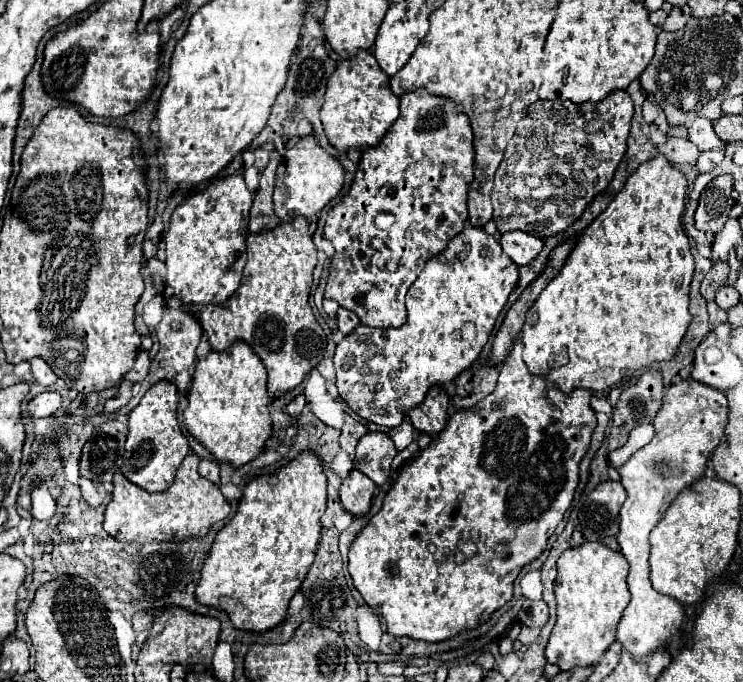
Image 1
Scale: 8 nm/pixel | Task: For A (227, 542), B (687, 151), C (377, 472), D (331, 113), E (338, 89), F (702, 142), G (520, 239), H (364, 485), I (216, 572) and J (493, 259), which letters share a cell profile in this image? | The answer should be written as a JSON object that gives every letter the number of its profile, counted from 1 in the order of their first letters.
{"A":1,"B":2,"C":3,"D":4,"E":4,"F":5,"G":6,"H":7,"I":1,"J":8}

